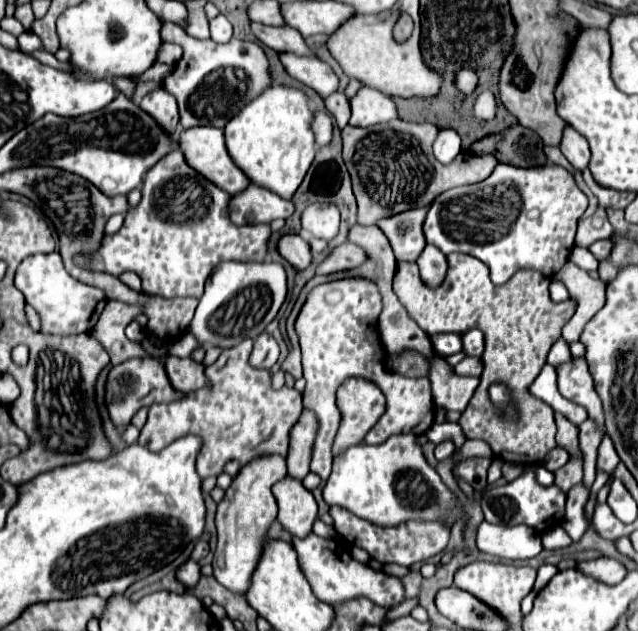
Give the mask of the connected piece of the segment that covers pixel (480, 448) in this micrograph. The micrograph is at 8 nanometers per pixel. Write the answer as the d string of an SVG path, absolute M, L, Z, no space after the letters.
M467 439L467 441L461 445L459 453L455 453L455 455L451 457L451 461L453 461L453 463L461 463L461 461L471 459L471 457L491 457L491 449L487 447L485 441Z

